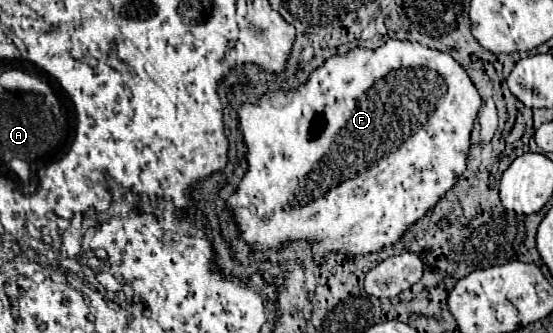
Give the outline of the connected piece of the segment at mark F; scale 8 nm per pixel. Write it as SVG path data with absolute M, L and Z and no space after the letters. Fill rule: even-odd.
M389 39L377 49L355 47L345 55L333 55L321 67L317 67L301 87L267 93L257 103L241 103L237 109L237 117L239 117L239 131L245 143L247 171L239 187L225 201L227 209L231 209L233 223L239 227L239 237L251 247L251 253L281 249L289 241L307 241L311 243L311 255L317 267L321 267L323 259L329 253L339 253L345 259L355 259L357 255L377 253L385 247L395 245L409 231L413 223L423 219L441 201L441 197L455 185L457 177L465 171L467 151L471 147L469 137L481 103L483 103L481 95L471 83L465 67L461 67L449 53L429 49L421 43L399 41L399 39Z

